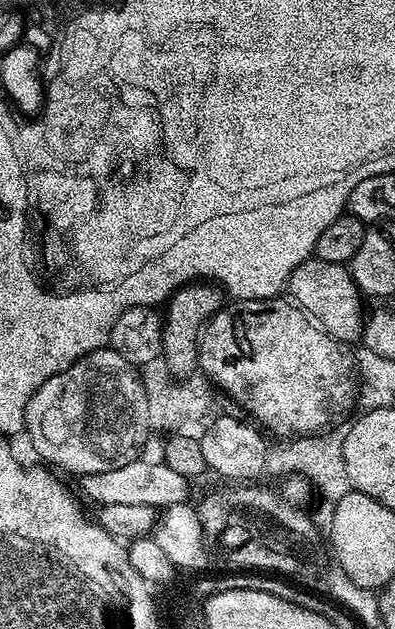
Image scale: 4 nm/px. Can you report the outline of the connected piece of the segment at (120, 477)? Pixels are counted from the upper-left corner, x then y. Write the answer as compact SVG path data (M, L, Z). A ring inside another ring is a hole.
M139 459L132 463L124 463L124 467L118 467L112 471L81 474L77 478L77 492L83 498L86 496L88 500L95 501L95 506L98 507L121 503L127 507L152 507L165 511L171 505L183 504L189 498L186 496L190 493L191 482L179 472L172 471L172 468L162 459L146 460Z

